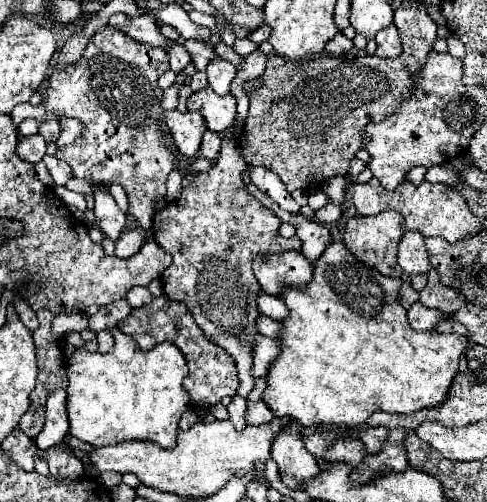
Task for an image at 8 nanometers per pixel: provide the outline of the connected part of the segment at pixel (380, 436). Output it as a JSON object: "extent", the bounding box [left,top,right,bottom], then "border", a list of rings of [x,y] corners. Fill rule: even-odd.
{"extent":[262,243,468,453],"border":[[[344,243],[328,245],[318,261],[314,261],[312,281],[304,289],[290,285],[282,289],[280,299],[288,307],[288,317],[280,321],[280,353],[266,373],[268,387],[262,393],[262,401],[276,417],[296,419],[302,427],[324,423],[356,429],[366,453],[376,453],[376,449],[386,441],[388,431],[364,425],[368,417],[378,409],[412,413],[422,407],[440,405],[458,373],[458,361],[466,351],[468,341],[456,333],[444,335],[436,331],[414,331],[406,319],[406,309],[398,301],[400,279],[386,277],[376,269],[358,263],[362,261],[358,261]]]}

